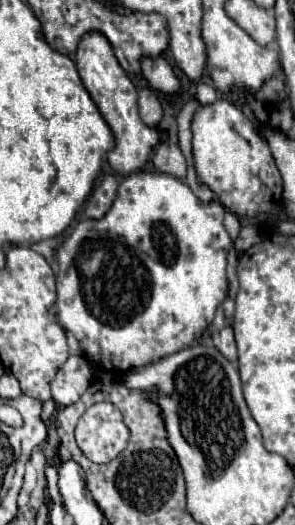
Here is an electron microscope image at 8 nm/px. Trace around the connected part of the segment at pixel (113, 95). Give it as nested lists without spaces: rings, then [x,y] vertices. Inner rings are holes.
[[[87,33],[77,47],[77,71],[91,99],[97,103],[103,119],[113,131],[115,147],[107,153],[109,165],[121,173],[129,175],[137,169],[143,169],[149,153],[161,139],[161,131],[157,127],[149,127],[141,121],[138,113],[138,92],[130,77],[119,64],[117,57],[111,51],[109,41],[101,33]],[[127,103],[127,105],[125,105]]]

